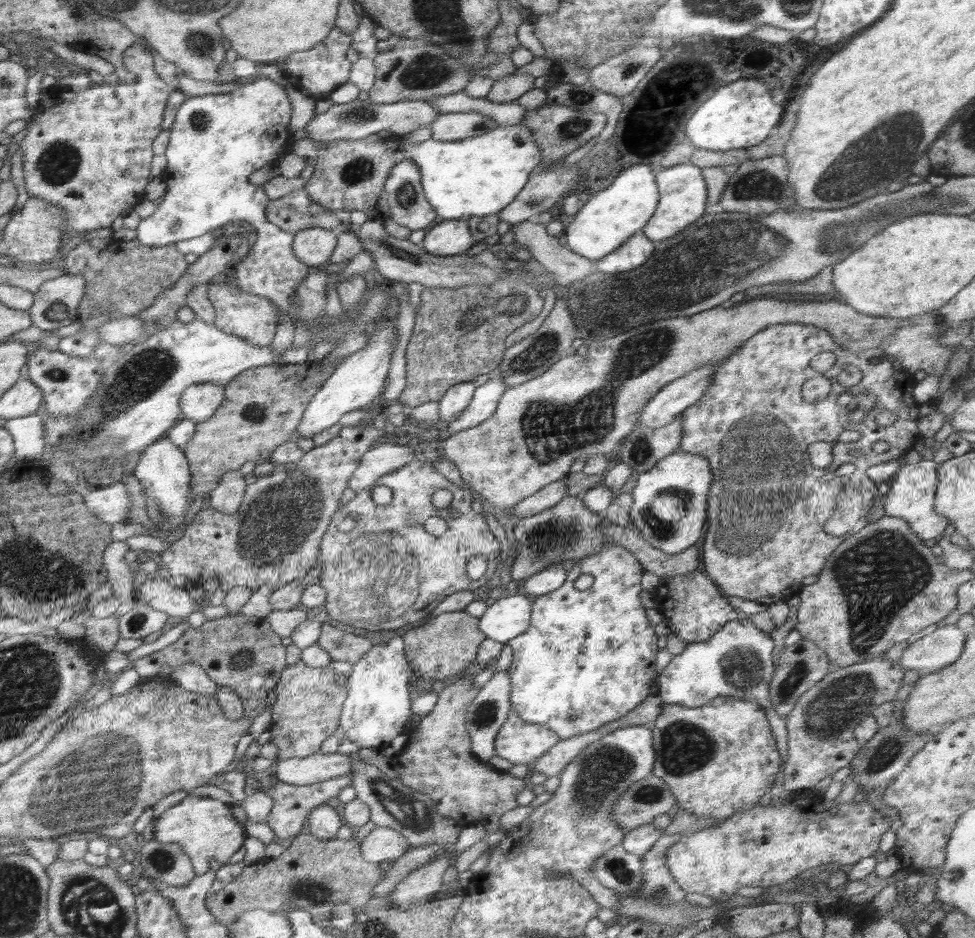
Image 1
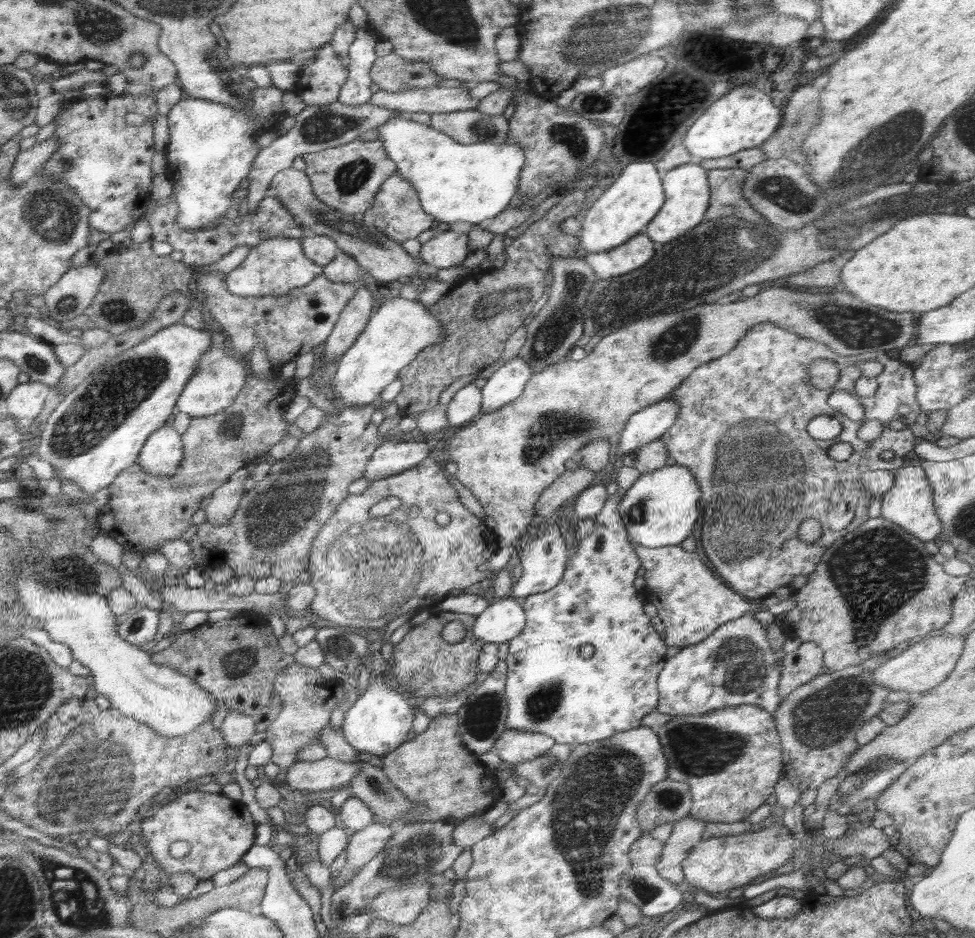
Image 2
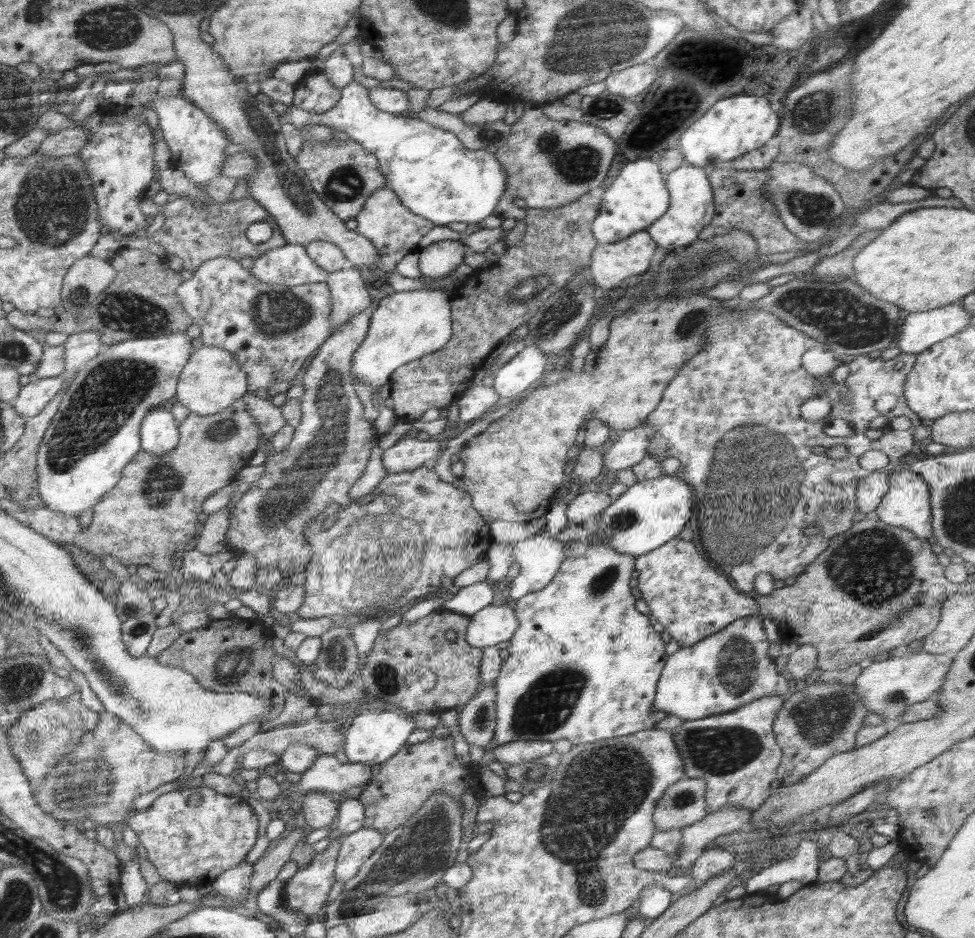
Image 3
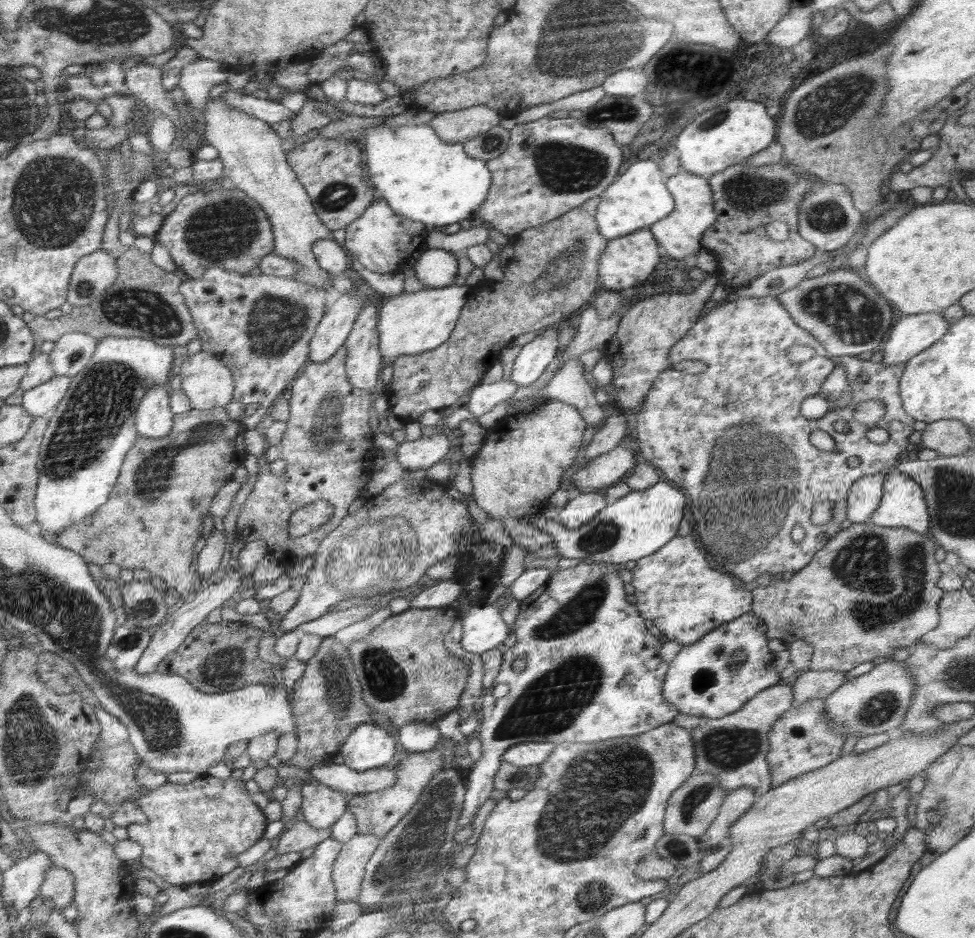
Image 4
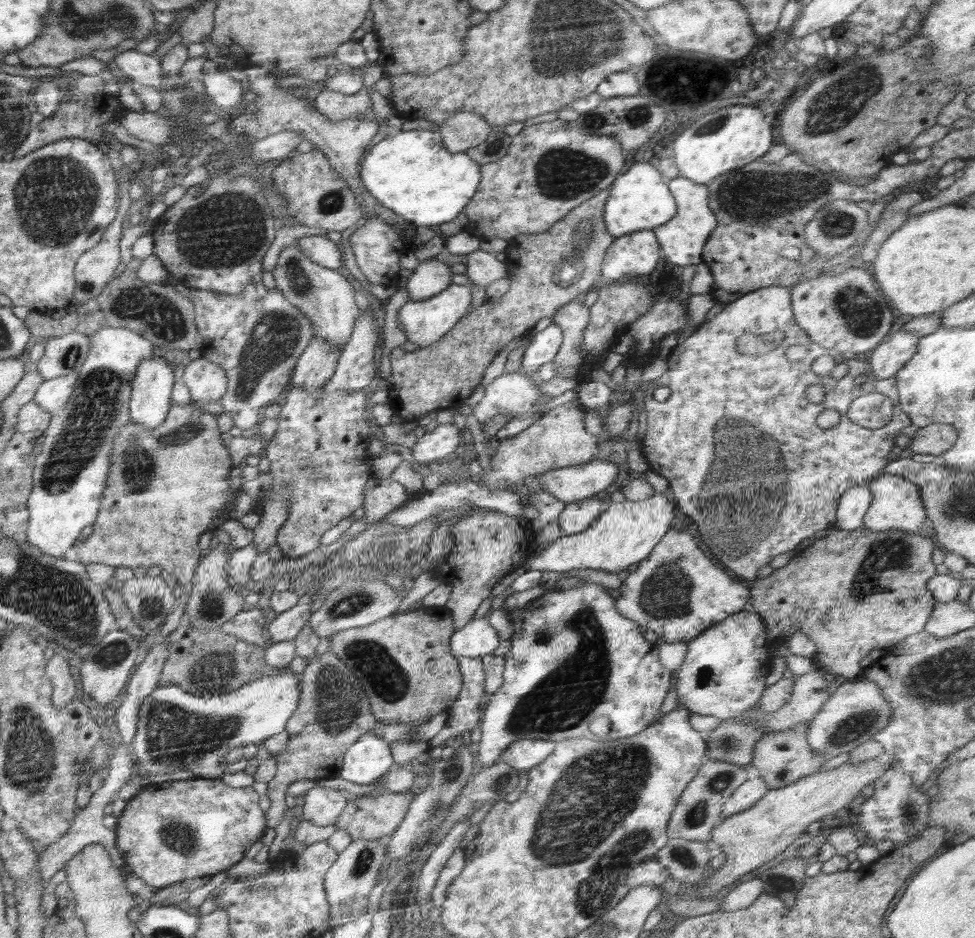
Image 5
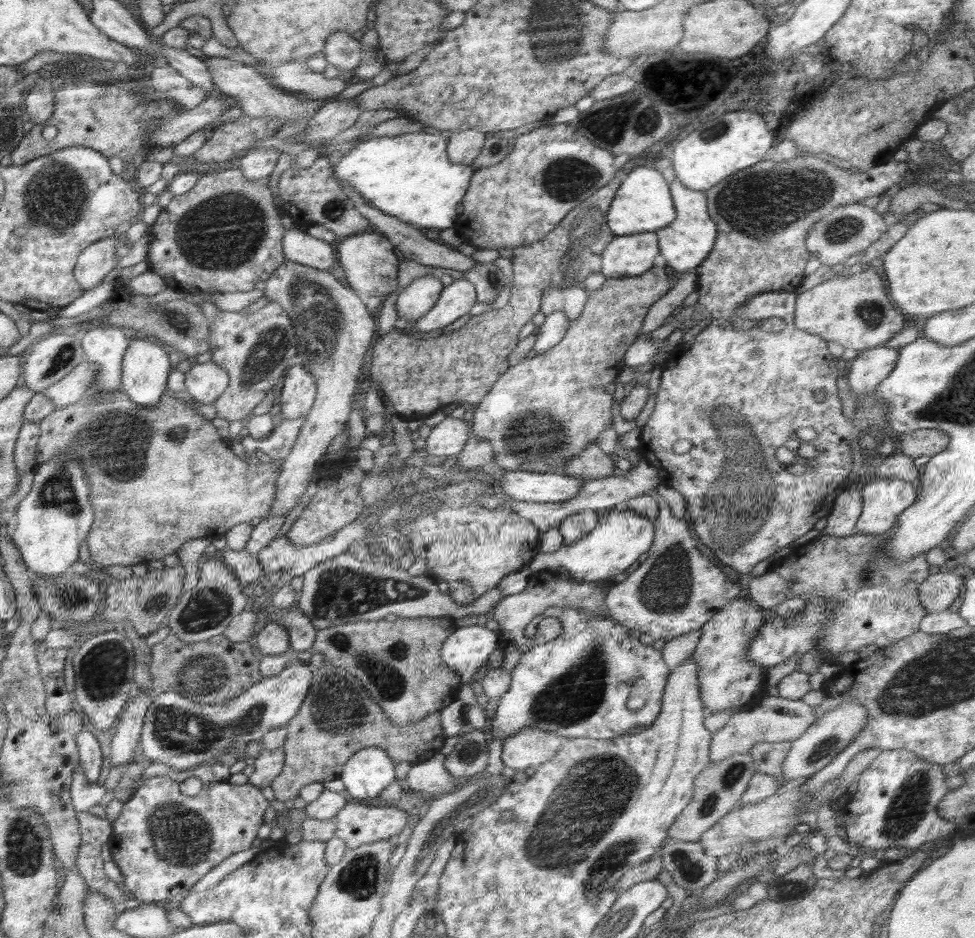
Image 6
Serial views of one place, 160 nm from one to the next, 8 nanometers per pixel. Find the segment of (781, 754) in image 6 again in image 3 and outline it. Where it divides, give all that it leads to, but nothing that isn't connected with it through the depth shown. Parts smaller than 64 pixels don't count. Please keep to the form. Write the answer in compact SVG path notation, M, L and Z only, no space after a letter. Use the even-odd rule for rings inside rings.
M810 681L802 691L787 697L778 711L773 724L776 745L781 749L782 759L777 770L777 779L782 785L791 785L801 781L822 766L826 760L832 759L838 754L855 750L856 733L864 726L864 718L869 714L865 704L861 703L858 693L854 689L854 683L815 683Z

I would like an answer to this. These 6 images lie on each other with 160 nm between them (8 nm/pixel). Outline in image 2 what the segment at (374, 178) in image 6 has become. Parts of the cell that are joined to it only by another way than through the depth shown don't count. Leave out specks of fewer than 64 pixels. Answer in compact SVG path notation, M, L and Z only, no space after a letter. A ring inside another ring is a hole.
M358 29L356 38L349 48L350 68L348 82L341 88L338 99L346 106L359 106L366 104L373 93L370 91L372 79L370 69L378 58L374 46L379 36L366 29ZM407 116L388 119L378 125L378 140L384 143L389 157L397 164L396 175L406 178L416 187L420 196L422 209L435 218L436 222L470 222L478 224L484 220L491 220L502 213L517 192L520 172L526 162L524 151L520 145L492 144L480 141L476 144L460 144L446 134L431 128L430 125L412 121Z

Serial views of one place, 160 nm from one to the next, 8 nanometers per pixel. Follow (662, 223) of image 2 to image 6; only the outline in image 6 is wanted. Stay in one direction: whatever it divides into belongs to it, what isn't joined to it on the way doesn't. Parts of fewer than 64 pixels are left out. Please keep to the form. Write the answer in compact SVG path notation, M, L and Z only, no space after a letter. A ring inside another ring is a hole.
M678 180L674 184L669 184L669 187L676 216L670 224L658 229L655 233L659 242L659 254L664 256L669 267L684 274L695 270L710 254L717 237L716 224L708 216L704 192L690 190Z

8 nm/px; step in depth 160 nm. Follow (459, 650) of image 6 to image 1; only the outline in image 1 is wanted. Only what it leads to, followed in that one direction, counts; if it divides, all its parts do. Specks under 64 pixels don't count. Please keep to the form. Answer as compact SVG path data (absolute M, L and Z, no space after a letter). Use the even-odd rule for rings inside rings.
M518 589L508 592L501 599L488 603L486 612L479 618L478 629L487 639L508 644L530 626L532 605L531 596Z

